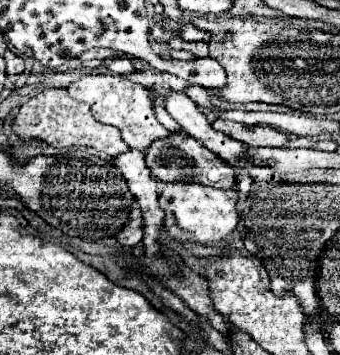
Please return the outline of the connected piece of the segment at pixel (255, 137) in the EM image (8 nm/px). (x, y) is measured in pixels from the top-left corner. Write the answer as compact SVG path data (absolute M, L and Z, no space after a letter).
M215 120L213 128L239 140L245 142L247 146L271 146L271 148L287 148L291 138L289 134L273 128L273 126L245 126L239 122L231 122L231 120Z

